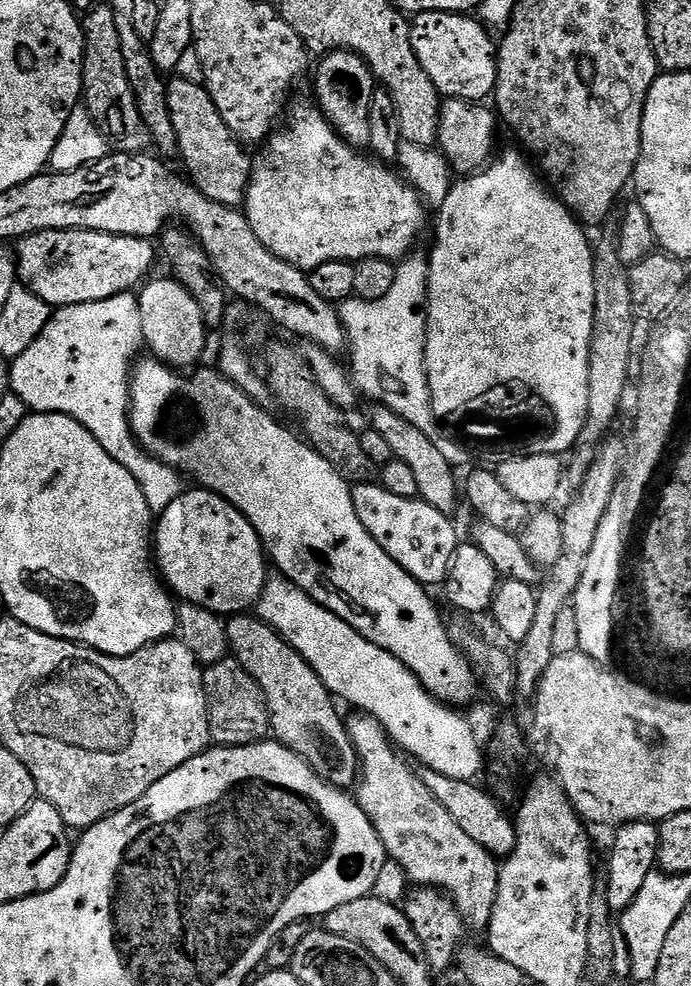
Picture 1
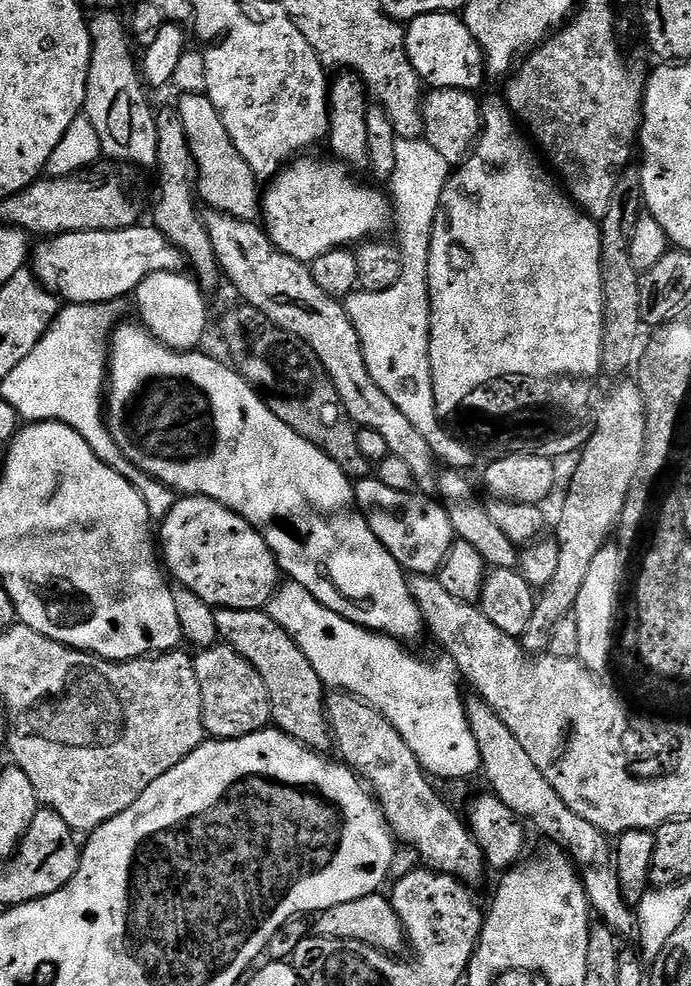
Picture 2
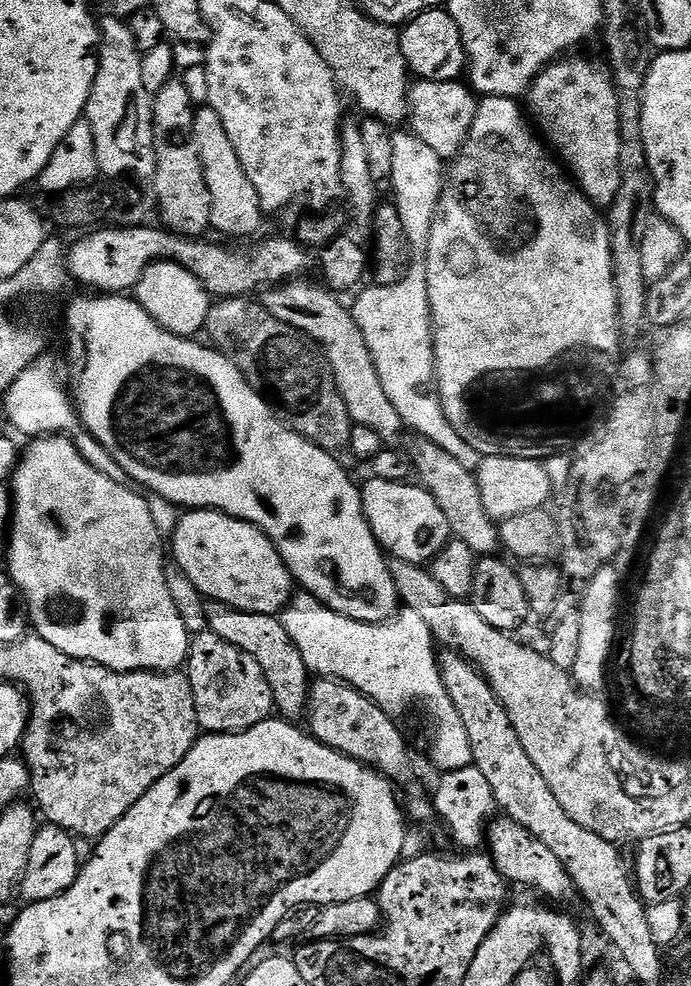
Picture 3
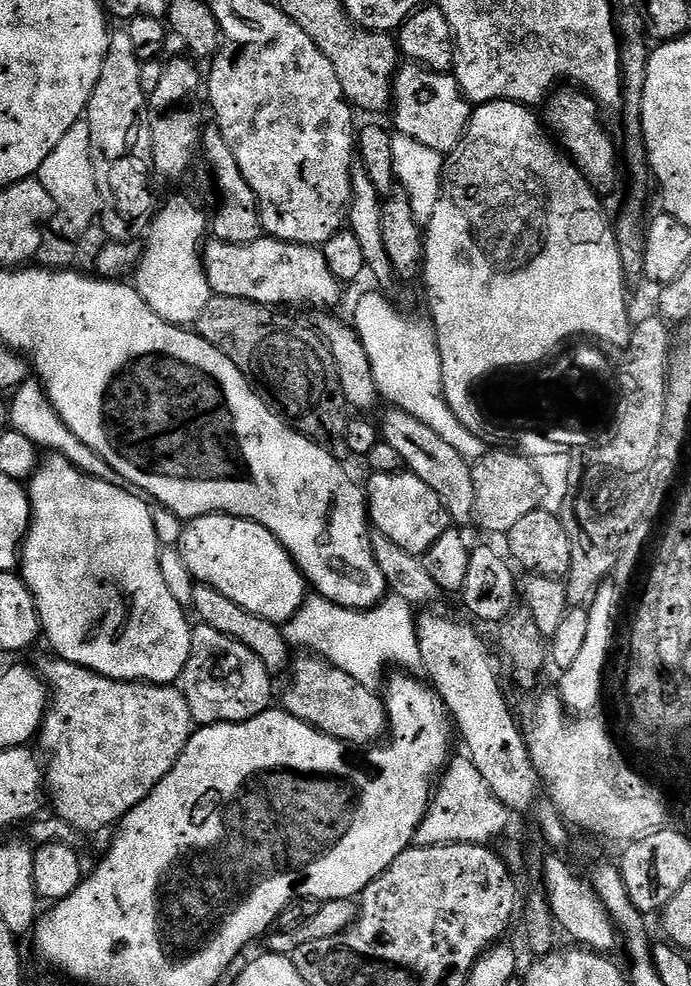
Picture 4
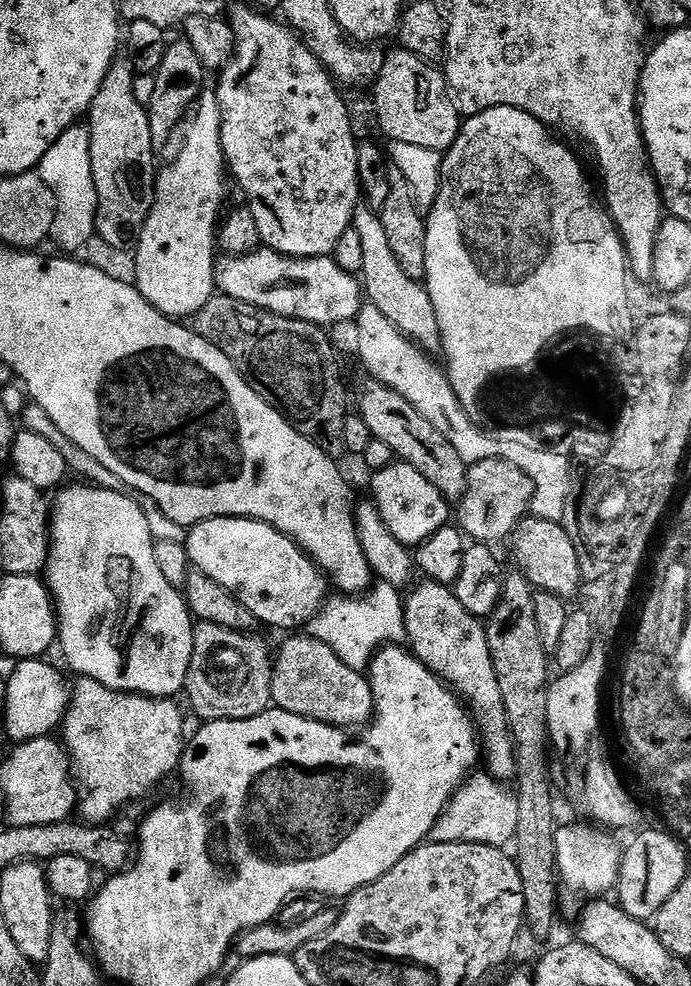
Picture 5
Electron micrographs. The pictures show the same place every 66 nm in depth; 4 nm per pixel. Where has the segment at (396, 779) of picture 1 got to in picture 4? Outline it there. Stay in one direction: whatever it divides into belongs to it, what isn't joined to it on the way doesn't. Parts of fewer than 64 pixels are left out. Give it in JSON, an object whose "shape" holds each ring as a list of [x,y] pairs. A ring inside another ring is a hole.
{"shape":[[[315,654],[297,656],[300,657],[291,661],[287,673],[289,676],[288,685],[284,688],[283,711],[348,746],[372,746],[385,739],[389,731],[388,710],[384,707],[383,699],[373,689],[362,686],[362,682],[350,678],[346,670],[338,670],[338,666],[329,660],[321,660]]]}

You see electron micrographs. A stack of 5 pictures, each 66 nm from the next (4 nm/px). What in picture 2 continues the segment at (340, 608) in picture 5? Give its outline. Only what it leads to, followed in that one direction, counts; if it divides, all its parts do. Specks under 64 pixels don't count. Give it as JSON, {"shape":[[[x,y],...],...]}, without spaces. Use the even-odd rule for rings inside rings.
{"shape":[[[281,583],[266,610],[270,618],[274,618],[274,622],[278,622],[278,626],[290,634],[290,638],[294,638],[298,650],[306,654],[306,659],[310,661],[310,666],[314,666],[314,674],[318,674],[320,681],[329,689],[356,696],[378,710],[378,714],[382,714],[382,718],[386,718],[386,722],[390,722],[390,726],[402,734],[406,746],[414,750],[414,758],[418,758],[429,777],[437,781],[468,780],[475,772],[477,775],[481,771],[478,742],[474,742],[474,730],[470,730],[464,709],[466,700],[465,697],[460,697],[455,675],[447,676],[430,661],[419,660],[414,653],[404,649],[407,647],[401,641],[383,636],[380,632],[372,632],[334,614],[334,610],[324,608],[322,602],[318,602],[318,598],[314,598],[314,594],[310,594],[310,590],[301,584]]]}

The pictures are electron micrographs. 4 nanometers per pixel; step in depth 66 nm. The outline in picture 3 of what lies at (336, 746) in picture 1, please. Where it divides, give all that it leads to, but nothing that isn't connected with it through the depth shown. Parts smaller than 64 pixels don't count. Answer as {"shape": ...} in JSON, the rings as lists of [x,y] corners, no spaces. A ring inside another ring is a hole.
{"shape":[[[215,602],[206,603],[205,616],[208,619],[207,631],[218,634],[218,638],[238,646],[238,650],[250,654],[250,658],[254,658],[254,662],[258,662],[258,666],[262,666],[262,674],[266,674],[266,682],[270,682],[275,711],[289,722],[299,721],[299,716],[301,719],[308,711],[310,673],[302,654],[298,654],[298,646],[294,646],[294,638],[290,638],[290,634],[286,634],[286,626],[282,626],[279,616],[250,614],[249,612],[243,612],[237,608],[231,608],[225,604],[217,604]]]}

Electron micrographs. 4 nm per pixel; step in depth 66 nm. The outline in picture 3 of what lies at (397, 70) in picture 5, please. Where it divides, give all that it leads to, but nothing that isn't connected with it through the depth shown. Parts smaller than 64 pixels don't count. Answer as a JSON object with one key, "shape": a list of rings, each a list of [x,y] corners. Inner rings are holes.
{"shape":[[[417,79],[411,85],[408,93],[411,131],[415,132],[418,138],[422,138],[422,142],[426,142],[426,146],[430,146],[430,150],[434,150],[434,154],[438,154],[441,160],[451,162],[456,159],[456,155],[461,152],[464,148],[464,143],[468,140],[470,126],[474,126],[477,103],[477,93],[473,92],[467,83],[453,82],[451,84],[443,84],[433,80]]]}

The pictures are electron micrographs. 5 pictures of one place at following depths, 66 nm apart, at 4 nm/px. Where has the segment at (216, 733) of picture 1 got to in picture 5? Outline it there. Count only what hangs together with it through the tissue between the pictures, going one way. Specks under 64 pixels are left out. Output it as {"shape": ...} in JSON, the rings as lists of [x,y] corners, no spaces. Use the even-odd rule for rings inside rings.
{"shape":[[[197,623],[192,629],[192,657],[184,683],[188,704],[204,722],[254,718],[272,704],[273,663],[270,648],[268,652],[256,634]]]}

